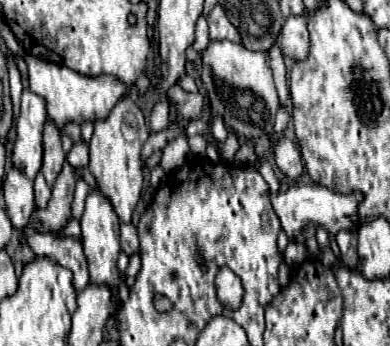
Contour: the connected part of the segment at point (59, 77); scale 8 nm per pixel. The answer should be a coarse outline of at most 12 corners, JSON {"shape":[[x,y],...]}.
{"shape":[[25,55],[29,89],[63,127],[107,117],[127,87]]}

